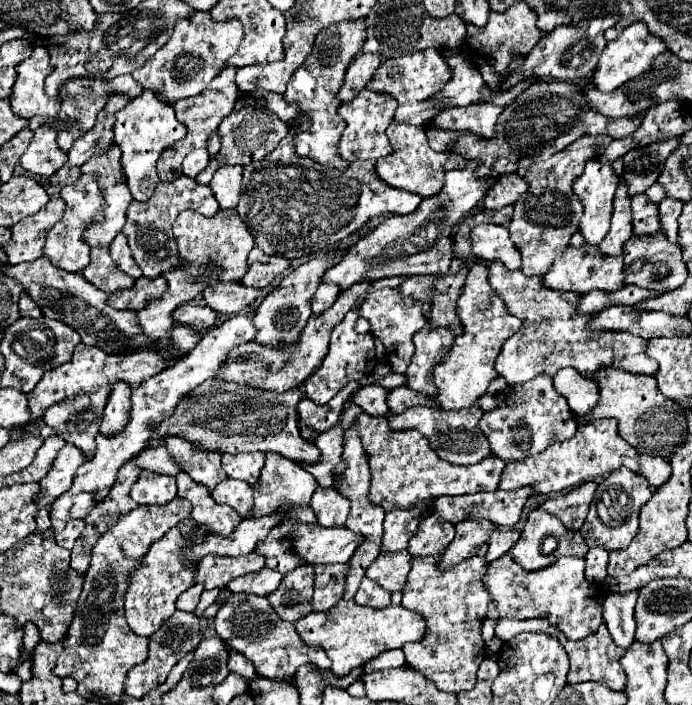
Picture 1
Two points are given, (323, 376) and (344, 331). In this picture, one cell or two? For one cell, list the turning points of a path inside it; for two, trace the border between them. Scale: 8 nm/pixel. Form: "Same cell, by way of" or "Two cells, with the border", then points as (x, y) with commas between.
Same cell, by way of (331, 370)

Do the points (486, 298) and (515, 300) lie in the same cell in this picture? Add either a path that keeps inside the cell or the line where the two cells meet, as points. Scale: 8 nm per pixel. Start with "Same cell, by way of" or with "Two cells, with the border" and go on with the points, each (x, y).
Two cells, with the border (488, 268), (488, 281), (496, 290), (496, 293), (503, 299), (508, 313), (521, 319), (520, 330), (504, 343), (499, 354)

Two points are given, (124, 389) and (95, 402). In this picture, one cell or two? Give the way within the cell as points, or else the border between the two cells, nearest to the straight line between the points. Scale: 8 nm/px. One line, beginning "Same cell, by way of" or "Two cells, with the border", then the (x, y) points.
Two cells, with the border (99, 434), (99, 428), (102, 424), (103, 419), (103, 412), (106, 408), (112, 390), (112, 386)

